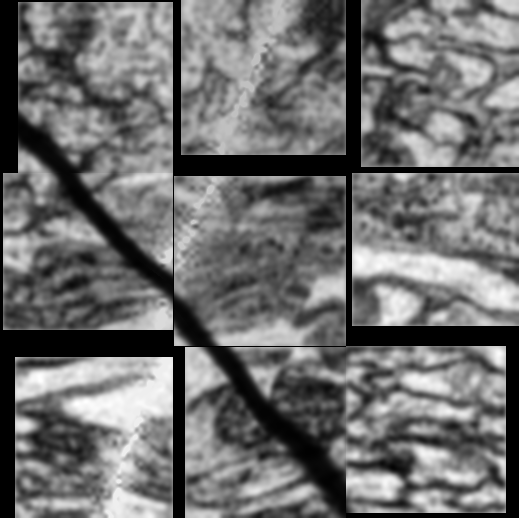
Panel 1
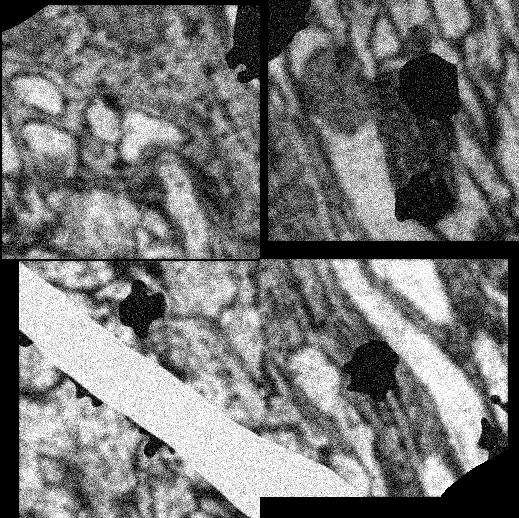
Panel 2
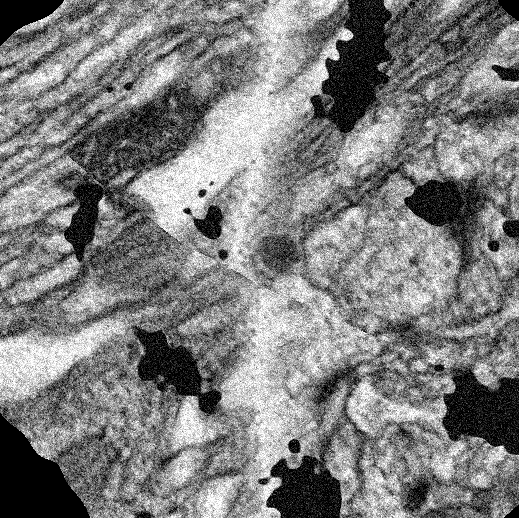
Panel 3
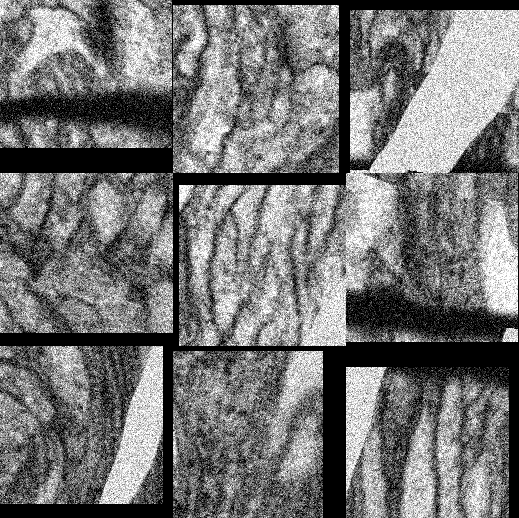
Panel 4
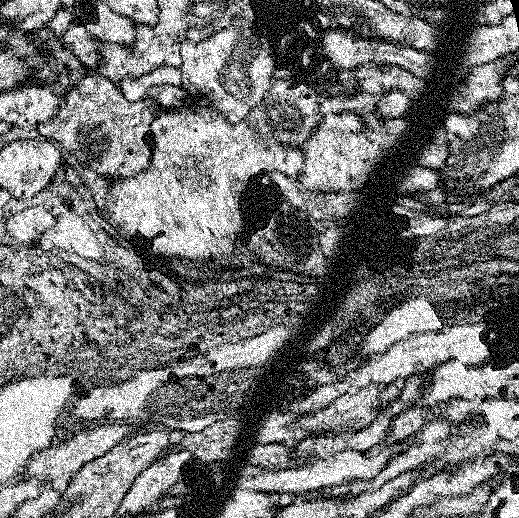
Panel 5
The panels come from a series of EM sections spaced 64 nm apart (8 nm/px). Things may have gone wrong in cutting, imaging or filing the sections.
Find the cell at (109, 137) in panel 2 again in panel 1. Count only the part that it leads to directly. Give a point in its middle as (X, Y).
(445, 127)

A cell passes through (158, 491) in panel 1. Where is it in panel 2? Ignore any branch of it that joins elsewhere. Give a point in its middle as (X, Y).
(485, 173)

